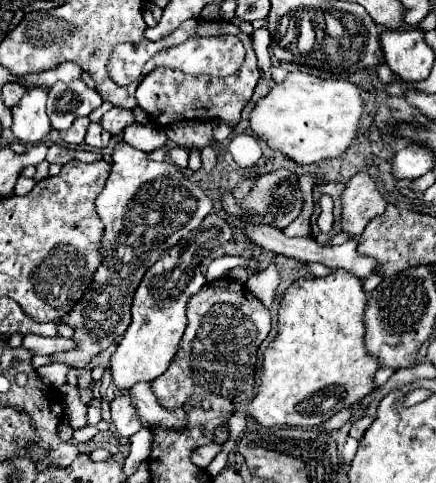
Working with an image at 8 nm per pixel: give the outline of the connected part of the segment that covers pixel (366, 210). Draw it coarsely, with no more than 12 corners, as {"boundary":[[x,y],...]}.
{"boundary":[[368,171],[342,195],[342,231],[360,235],[386,201]]}

